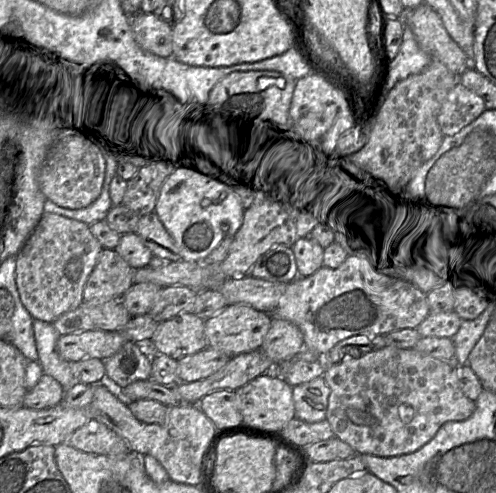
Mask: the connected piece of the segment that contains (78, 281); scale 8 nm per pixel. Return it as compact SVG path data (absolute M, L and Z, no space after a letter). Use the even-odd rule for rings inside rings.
M44 212L23 248L16 255L16 284L20 299L33 319L53 323L62 314L78 308L88 277L94 269L103 246L91 233L88 224L55 213Z

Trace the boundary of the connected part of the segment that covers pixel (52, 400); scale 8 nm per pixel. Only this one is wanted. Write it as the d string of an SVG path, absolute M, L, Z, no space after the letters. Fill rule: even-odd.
M43 374L38 383L29 390L22 402L22 407L43 410L60 404L65 395L63 387L53 377Z

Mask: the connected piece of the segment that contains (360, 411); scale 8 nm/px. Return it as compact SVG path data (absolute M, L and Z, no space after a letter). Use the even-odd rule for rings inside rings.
M385 346L358 358L344 358L335 364L326 364L323 377L331 391L326 419L334 436L360 455L394 457L413 453L430 442L446 422L464 421L476 409L475 401L469 399L459 385L458 367L413 348Z

